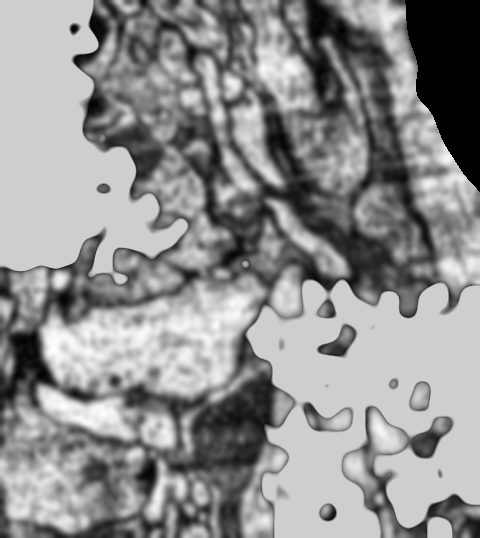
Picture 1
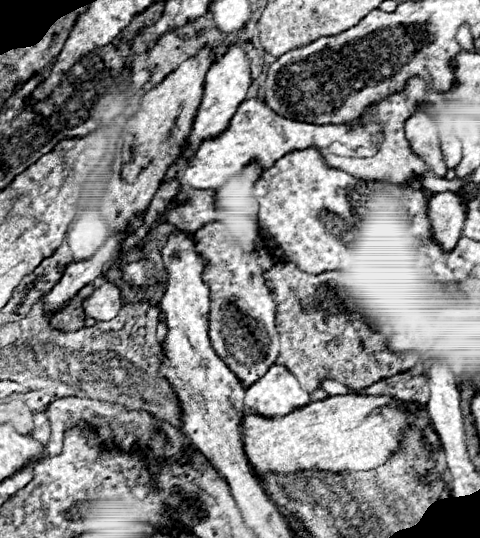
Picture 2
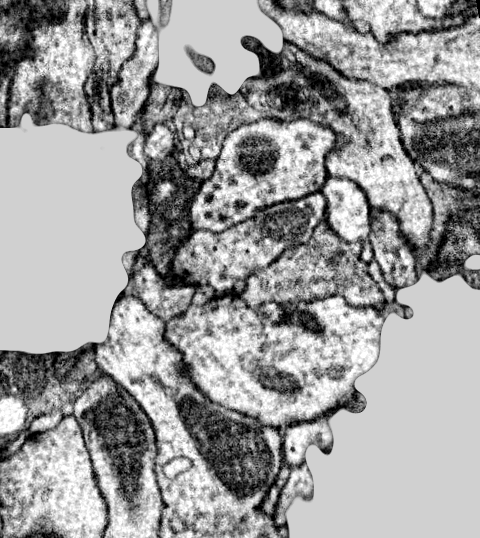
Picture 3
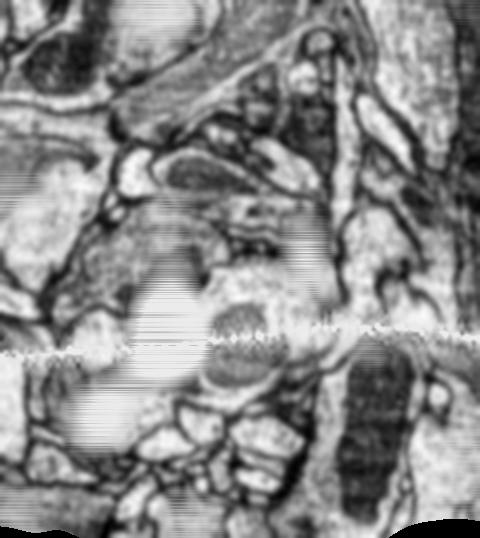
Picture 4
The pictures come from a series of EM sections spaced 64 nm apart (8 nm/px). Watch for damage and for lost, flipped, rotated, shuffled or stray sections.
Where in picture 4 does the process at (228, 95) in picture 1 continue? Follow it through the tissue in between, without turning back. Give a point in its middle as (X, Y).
(373, 119)

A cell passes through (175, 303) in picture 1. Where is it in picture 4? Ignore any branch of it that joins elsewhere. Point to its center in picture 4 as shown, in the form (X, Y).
(252, 319)

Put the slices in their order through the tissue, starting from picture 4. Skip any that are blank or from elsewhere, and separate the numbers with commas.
4, 2, 3, 1

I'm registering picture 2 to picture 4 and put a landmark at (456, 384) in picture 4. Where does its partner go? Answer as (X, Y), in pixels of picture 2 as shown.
(273, 20)

